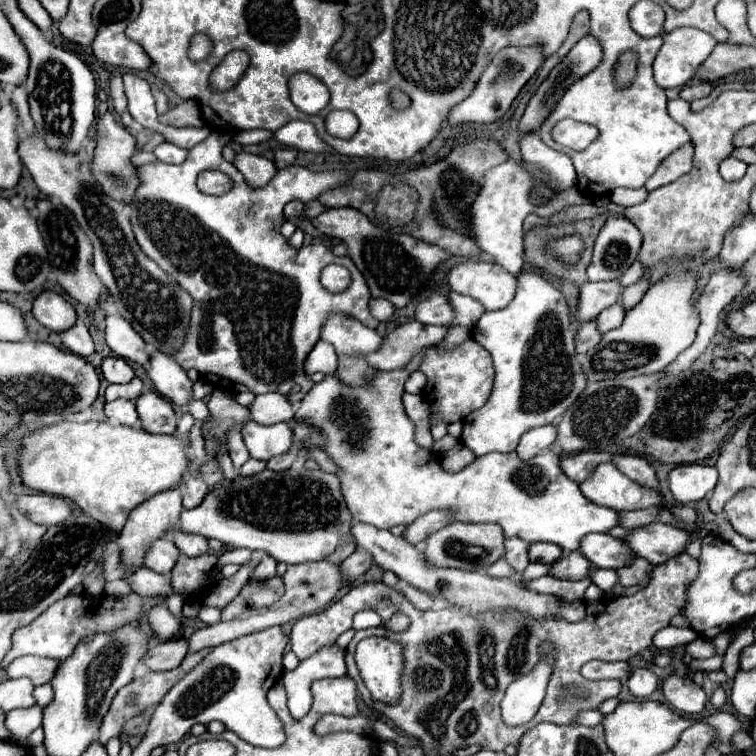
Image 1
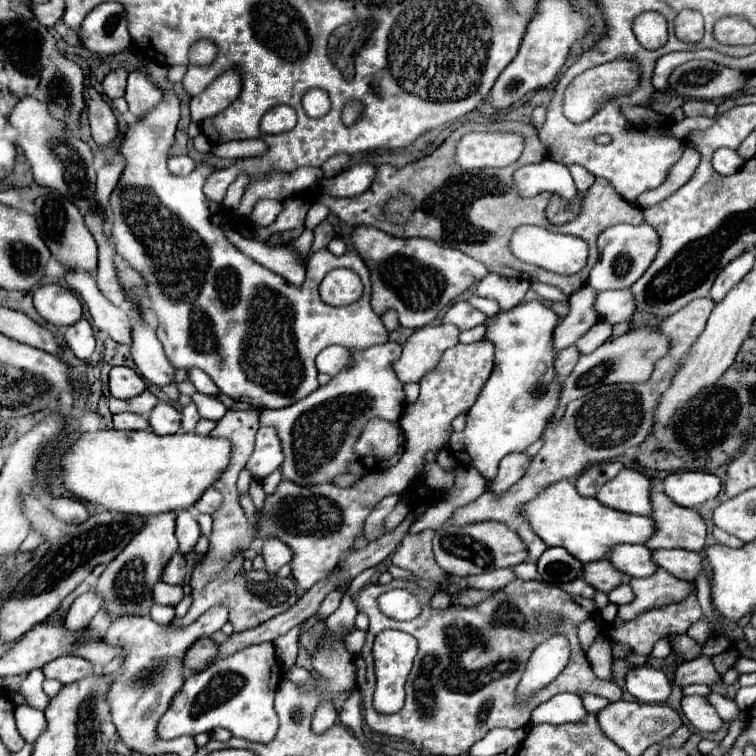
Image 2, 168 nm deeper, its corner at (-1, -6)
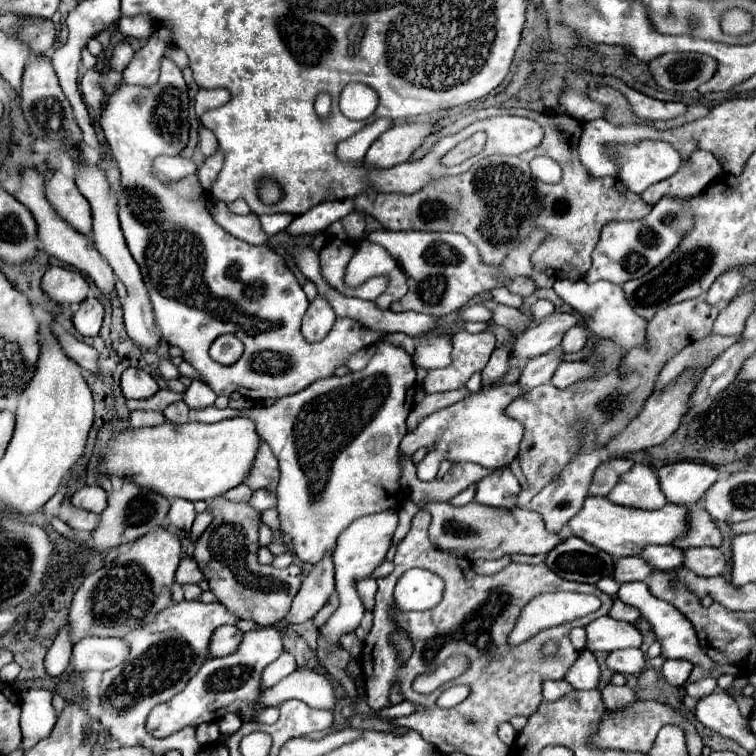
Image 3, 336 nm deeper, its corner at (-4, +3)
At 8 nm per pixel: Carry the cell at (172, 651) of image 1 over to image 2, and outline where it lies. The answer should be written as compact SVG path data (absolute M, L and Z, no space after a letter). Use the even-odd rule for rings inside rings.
M201 637L199 641L195 641L185 655L185 667L187 669L195 669L199 671L201 667L205 667L213 657L217 655L217 647L209 637Z

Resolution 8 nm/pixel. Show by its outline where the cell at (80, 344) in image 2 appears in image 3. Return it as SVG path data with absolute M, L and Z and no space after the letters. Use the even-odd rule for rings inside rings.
M94 296L86 298L80 304L80 308L76 310L74 318L72 318L76 330L82 336L96 336L98 330L100 330L100 326L102 326L102 320L104 320L104 306Z

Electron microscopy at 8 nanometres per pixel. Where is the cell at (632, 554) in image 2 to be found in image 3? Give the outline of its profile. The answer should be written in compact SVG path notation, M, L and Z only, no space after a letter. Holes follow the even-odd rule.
M648 546L642 552L642 558L652 564L656 570L676 570L684 564L684 550L676 546Z

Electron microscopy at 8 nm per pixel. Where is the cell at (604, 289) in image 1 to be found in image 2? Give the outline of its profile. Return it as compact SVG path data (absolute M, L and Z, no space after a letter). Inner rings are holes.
M589 285L581 287L577 293L573 293L569 297L571 311L557 325L557 329L553 333L557 351L561 351L569 345L575 345L587 333L587 329L591 329L597 323L597 311L593 309L595 299L597 299L597 291Z

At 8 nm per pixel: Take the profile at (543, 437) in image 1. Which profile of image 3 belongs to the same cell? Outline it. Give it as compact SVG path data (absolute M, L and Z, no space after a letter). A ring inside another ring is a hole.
M498 468L484 480L476 484L474 500L492 508L516 508L516 496L520 494L520 484L510 468Z

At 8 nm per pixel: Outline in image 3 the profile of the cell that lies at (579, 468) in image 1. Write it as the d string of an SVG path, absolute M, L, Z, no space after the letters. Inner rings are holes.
M614 458L614 460L602 462L594 472L594 478L590 484L590 496L608 496L610 490L620 480L620 476L626 474L632 466L634 462L630 458Z

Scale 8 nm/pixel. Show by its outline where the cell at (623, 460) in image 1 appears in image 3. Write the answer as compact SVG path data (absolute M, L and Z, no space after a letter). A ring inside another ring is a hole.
M694 510L694 512L690 512L688 534L678 538L676 542L702 542L702 544L674 544L678 548L700 548L700 546L720 548L722 546L722 534L706 510Z

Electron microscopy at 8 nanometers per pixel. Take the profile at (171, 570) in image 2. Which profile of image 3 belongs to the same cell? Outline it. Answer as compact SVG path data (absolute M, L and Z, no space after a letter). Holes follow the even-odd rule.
M184 556L178 570L176 570L176 582L180 582L180 584L198 584L202 580L204 580L204 574L200 572L196 560Z

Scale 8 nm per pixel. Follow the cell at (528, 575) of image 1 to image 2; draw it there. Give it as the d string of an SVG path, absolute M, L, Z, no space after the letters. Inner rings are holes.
M521 563L512 569L515 575L517 575L517 578L523 580L535 580L539 577L536 563Z

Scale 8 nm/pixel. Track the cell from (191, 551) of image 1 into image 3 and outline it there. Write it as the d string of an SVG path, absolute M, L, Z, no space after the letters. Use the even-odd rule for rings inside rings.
M176 498L170 506L170 512L168 512L168 524L184 530L184 532L190 532L192 528L192 522L194 522L194 504L188 502L188 500L182 500L182 498Z

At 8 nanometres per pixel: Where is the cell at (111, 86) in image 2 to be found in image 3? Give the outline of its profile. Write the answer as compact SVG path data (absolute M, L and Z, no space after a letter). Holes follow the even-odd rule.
M118 42L118 44L114 46L114 54L112 54L110 66L122 72L122 70L130 64L132 56L134 56L134 48L132 48L132 44L130 44L130 42Z

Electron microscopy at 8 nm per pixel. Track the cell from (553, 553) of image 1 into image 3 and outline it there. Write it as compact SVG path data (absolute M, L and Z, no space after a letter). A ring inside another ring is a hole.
M578 536L566 538L546 556L546 564L564 580L596 584L600 578L612 576L614 558Z

